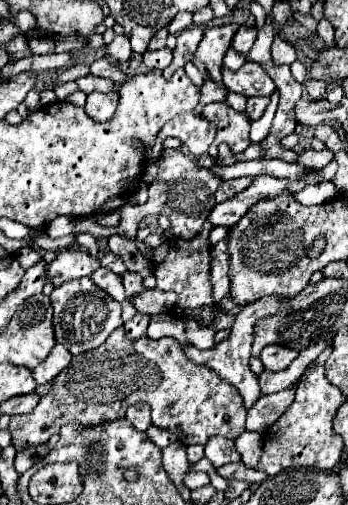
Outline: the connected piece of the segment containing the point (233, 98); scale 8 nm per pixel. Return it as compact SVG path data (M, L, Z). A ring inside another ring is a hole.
M230 91L227 95L225 102L230 105L230 107L238 112L244 112L246 110L247 98L245 96Z

